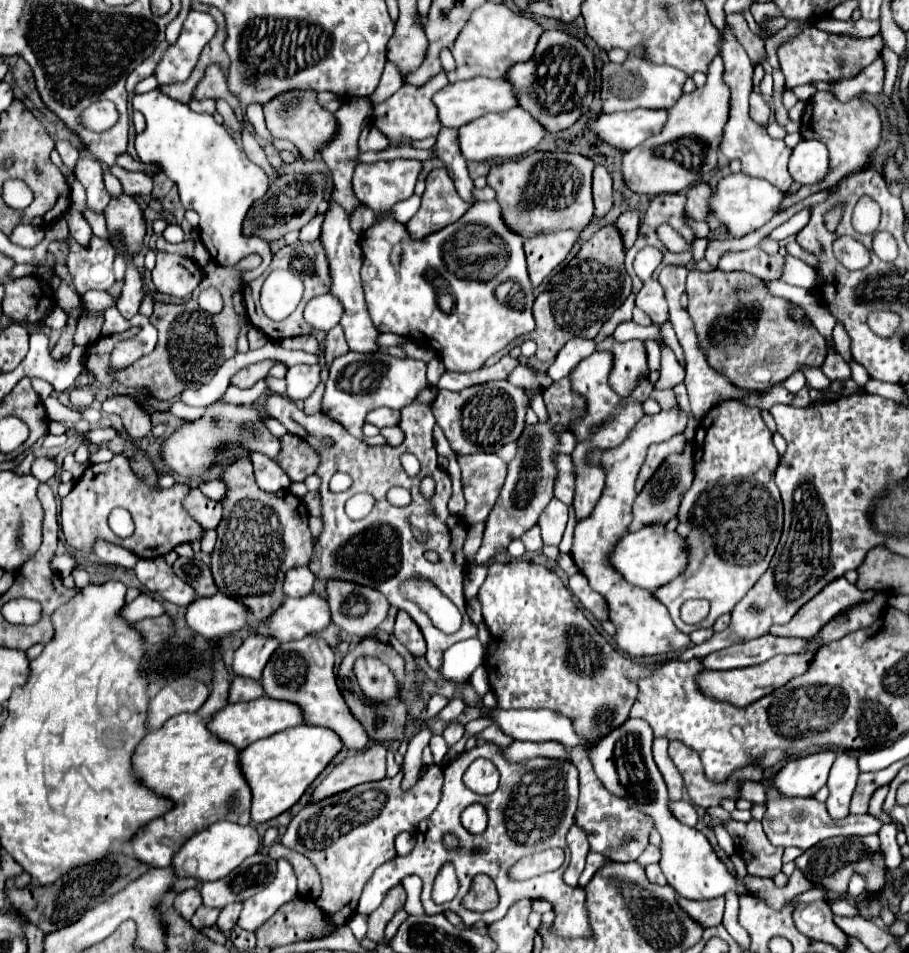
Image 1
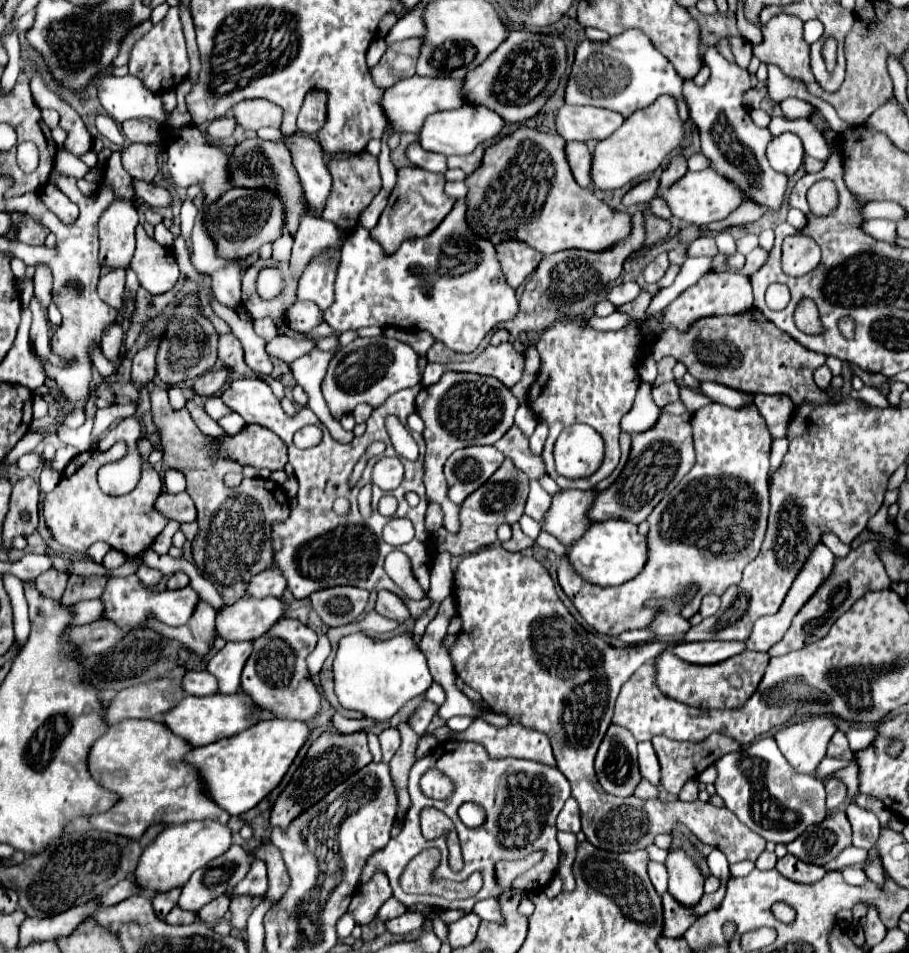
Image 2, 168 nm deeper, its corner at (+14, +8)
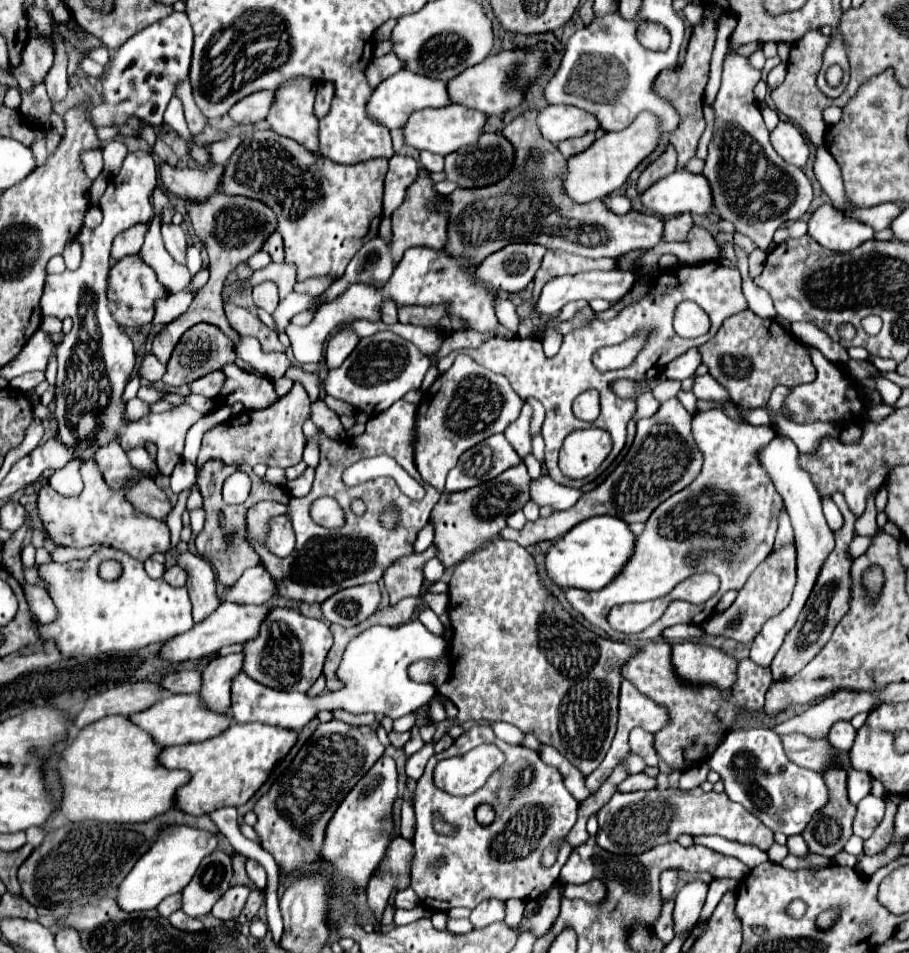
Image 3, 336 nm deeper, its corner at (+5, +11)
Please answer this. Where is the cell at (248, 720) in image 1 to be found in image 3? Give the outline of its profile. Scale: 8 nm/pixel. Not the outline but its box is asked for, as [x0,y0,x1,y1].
[129,693,233,745]

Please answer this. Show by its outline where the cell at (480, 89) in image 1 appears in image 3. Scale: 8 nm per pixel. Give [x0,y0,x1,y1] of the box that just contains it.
[367,71,451,129]

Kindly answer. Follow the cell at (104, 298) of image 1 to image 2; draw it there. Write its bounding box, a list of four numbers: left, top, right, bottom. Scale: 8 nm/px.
[98,268,126,310]

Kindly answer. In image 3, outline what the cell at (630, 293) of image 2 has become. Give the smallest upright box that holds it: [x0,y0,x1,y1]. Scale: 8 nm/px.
[537,271,637,315]

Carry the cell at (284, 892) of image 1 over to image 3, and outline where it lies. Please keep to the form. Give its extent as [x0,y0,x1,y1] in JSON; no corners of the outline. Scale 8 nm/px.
[247,859,267,891]

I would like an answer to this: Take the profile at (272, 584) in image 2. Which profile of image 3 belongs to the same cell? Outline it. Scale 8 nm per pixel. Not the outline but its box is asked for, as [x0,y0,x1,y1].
[225,565,279,605]

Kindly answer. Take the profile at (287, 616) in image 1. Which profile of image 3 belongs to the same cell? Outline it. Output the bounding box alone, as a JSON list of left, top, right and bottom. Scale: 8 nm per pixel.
[161,601,273,663]

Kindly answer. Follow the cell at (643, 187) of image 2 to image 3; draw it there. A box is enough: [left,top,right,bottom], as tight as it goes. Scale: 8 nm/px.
[637,147,675,193]

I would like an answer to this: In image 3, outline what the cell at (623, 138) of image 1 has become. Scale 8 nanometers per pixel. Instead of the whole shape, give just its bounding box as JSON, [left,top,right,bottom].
[539,105,599,143]

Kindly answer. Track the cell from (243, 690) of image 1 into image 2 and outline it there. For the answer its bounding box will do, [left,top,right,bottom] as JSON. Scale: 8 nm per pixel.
[182,670,218,696]

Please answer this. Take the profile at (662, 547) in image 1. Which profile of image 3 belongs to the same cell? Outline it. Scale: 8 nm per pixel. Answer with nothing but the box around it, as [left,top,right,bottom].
[545,517,637,591]

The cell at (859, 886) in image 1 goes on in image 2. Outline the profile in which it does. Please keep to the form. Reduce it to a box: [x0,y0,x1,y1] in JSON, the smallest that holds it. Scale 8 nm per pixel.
[846,802,880,850]

